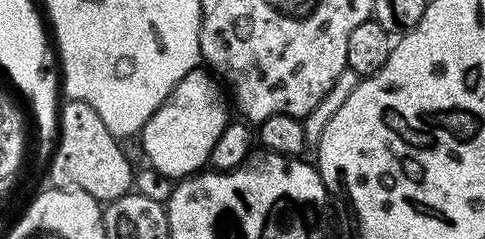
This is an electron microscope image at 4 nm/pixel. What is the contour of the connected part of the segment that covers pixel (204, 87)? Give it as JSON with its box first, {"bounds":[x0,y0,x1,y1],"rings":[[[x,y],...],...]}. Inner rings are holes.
{"bounds":[142,70,230,178],"rings":[[[204,70],[186,74],[186,78],[182,82],[178,82],[175,90],[168,95],[168,101],[144,123],[142,137],[145,144],[147,163],[151,167],[157,168],[162,174],[173,178],[195,176],[208,164],[210,150],[214,150],[214,142],[218,142],[222,130],[230,122],[228,108],[230,112],[229,97],[226,95],[221,81],[215,75]]]}

